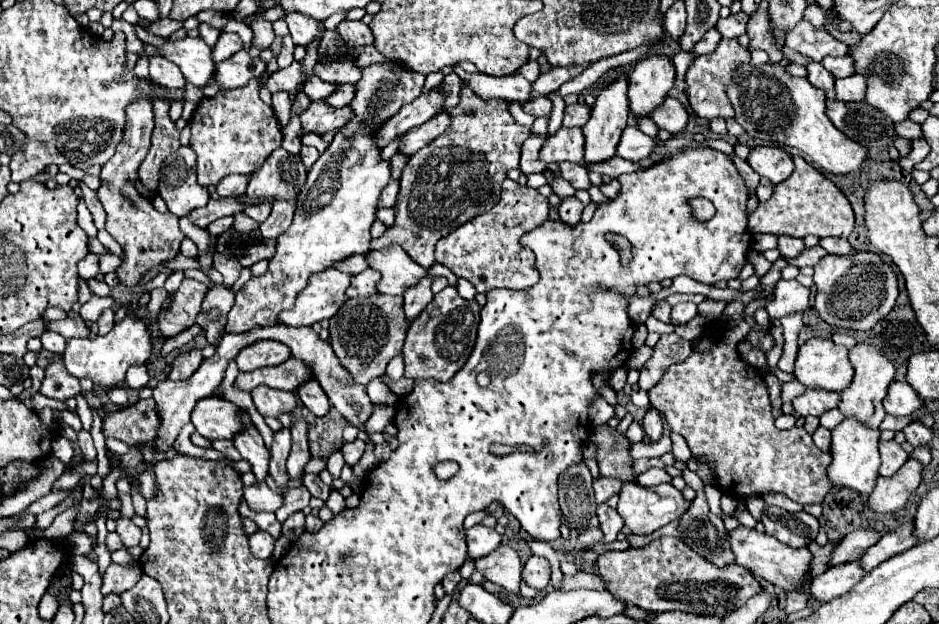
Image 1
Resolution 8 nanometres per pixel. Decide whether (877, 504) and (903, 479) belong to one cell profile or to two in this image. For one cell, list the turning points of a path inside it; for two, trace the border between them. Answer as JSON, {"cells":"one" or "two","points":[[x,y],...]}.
{"cells":"one","points":[[891,492]]}

